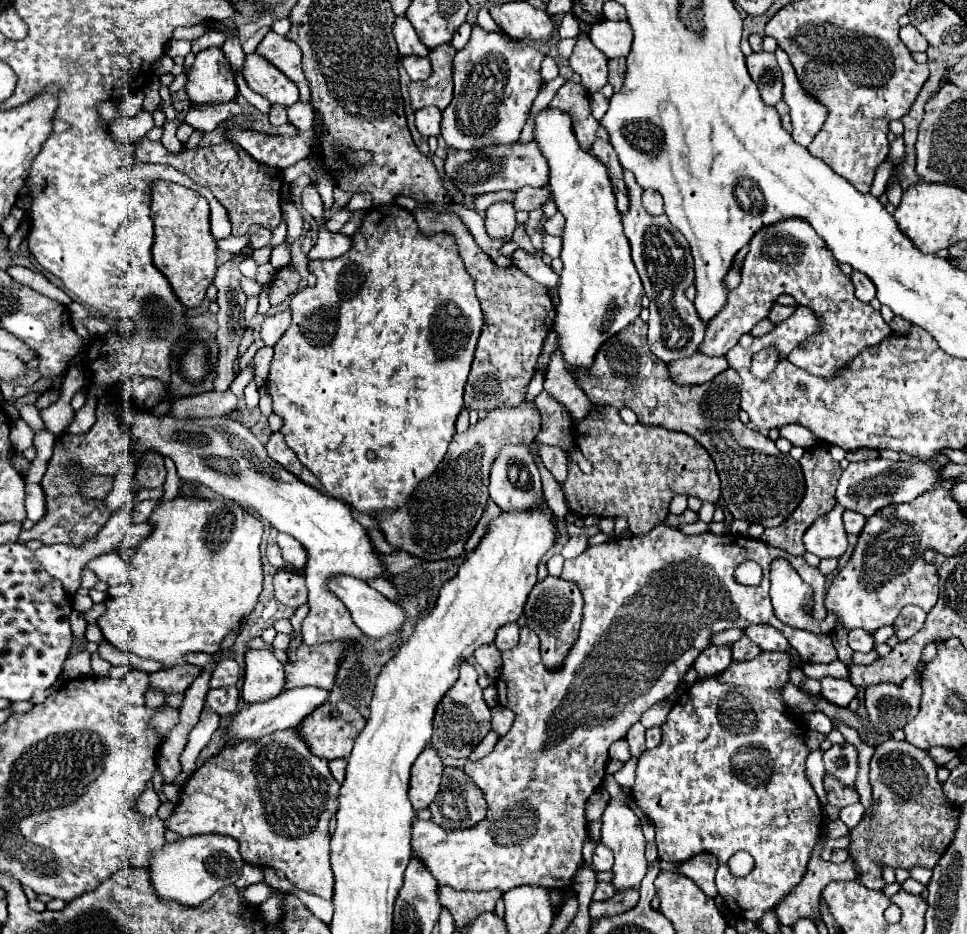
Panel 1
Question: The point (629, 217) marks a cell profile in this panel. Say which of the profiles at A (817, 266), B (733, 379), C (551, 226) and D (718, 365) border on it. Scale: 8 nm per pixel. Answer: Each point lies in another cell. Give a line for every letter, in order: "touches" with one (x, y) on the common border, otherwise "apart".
A: touches (702, 339)
B: touches (649, 348)
C: apart
D: touches (681, 357)

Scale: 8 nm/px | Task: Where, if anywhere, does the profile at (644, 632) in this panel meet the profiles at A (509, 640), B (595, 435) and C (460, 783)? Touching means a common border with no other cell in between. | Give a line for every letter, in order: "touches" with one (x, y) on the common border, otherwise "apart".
A: touches (515, 644)
B: touches (648, 531)
C: touches (483, 797)

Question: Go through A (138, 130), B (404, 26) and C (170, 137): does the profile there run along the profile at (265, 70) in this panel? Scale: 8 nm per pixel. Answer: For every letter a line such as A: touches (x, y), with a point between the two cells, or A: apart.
A: apart
B: apart
C: apart

